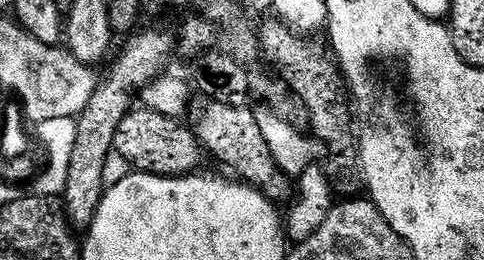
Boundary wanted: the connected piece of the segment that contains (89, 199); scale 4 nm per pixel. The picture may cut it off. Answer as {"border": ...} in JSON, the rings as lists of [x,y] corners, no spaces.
{"border":[[[140,29],[127,34],[123,38],[124,46],[116,53],[116,58],[108,65],[108,70],[97,80],[94,91],[82,107],[82,111],[75,116],[76,130],[73,133],[73,146],[70,147],[69,163],[62,171],[64,177],[64,193],[62,192],[62,204],[64,206],[64,217],[72,226],[73,230],[87,230],[88,224],[94,219],[98,211],[98,203],[102,199],[106,186],[102,179],[102,167],[106,167],[106,155],[113,152],[112,140],[114,139],[115,129],[118,123],[133,108],[134,98],[140,90],[148,85],[153,79],[161,76],[165,72],[164,64],[168,61],[168,56],[174,49],[174,37],[164,29]]]}

